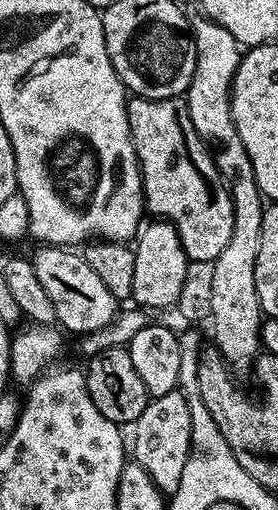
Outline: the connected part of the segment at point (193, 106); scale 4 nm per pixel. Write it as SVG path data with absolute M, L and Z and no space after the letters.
M199 39L199 47L195 50L193 79L190 80L190 86L185 94L187 110L190 118L195 121L195 130L201 137L213 137L221 145L219 153L217 149L217 164L223 171L249 171L252 167L248 151L241 143L241 137L237 134L232 119L231 85L241 57L241 46L235 39Z

